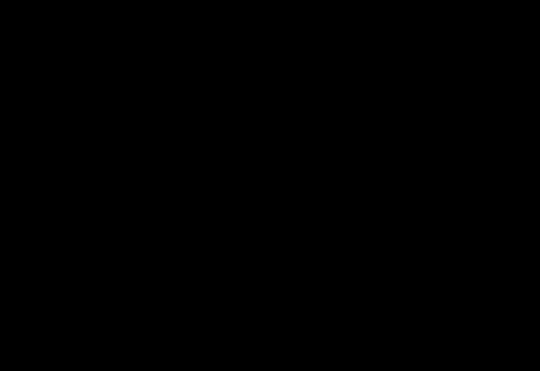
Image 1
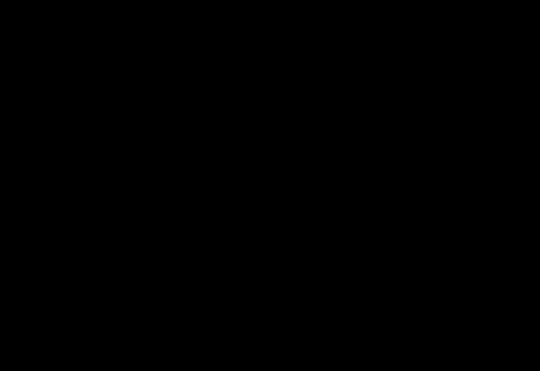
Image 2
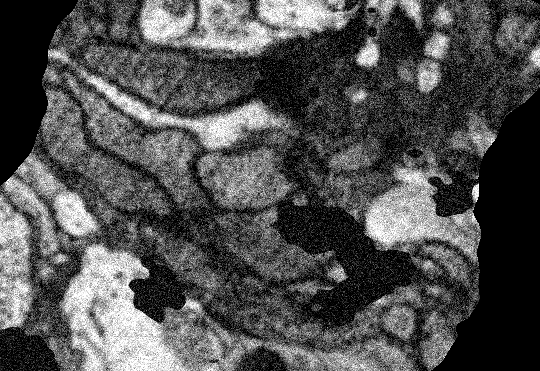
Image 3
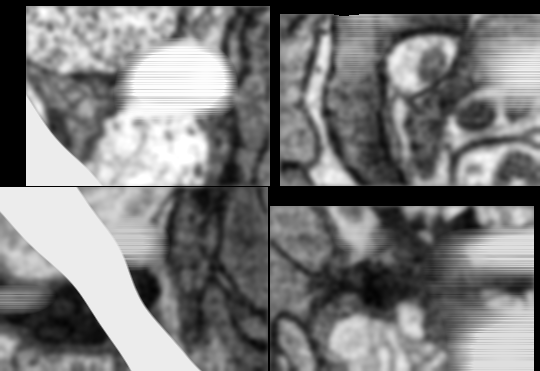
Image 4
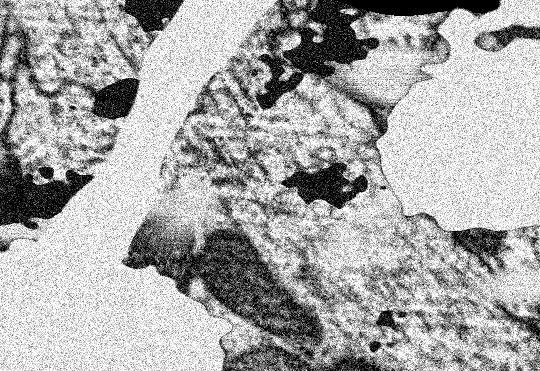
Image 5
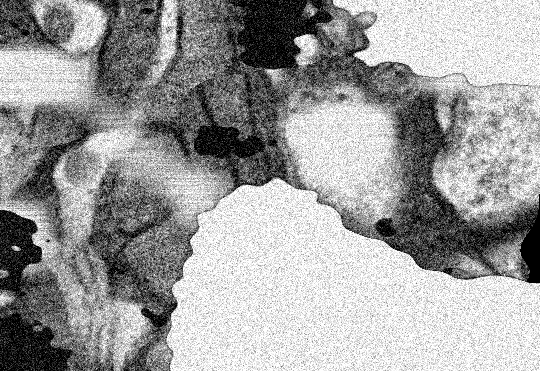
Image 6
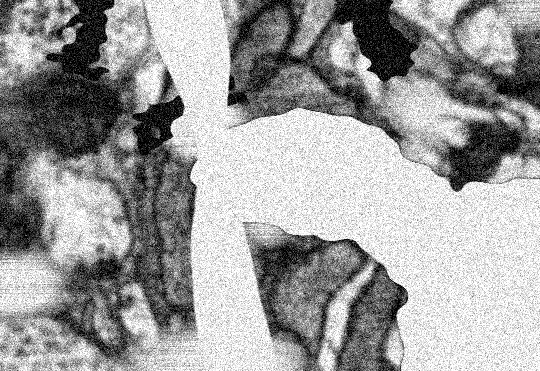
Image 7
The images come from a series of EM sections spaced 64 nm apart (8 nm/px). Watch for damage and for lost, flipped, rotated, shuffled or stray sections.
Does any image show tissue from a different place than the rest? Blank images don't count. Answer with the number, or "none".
5

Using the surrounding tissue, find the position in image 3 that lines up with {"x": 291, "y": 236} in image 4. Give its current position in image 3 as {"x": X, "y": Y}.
{"x": 264, "y": 184}

